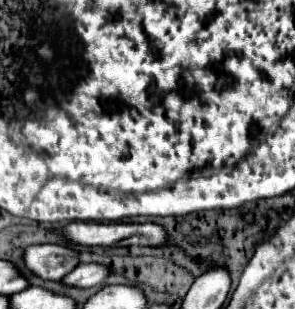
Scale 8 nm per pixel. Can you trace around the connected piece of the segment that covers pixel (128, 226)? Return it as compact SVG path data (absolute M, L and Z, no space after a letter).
M68 223L60 233L78 245L162 247L168 243L168 231L156 223Z

